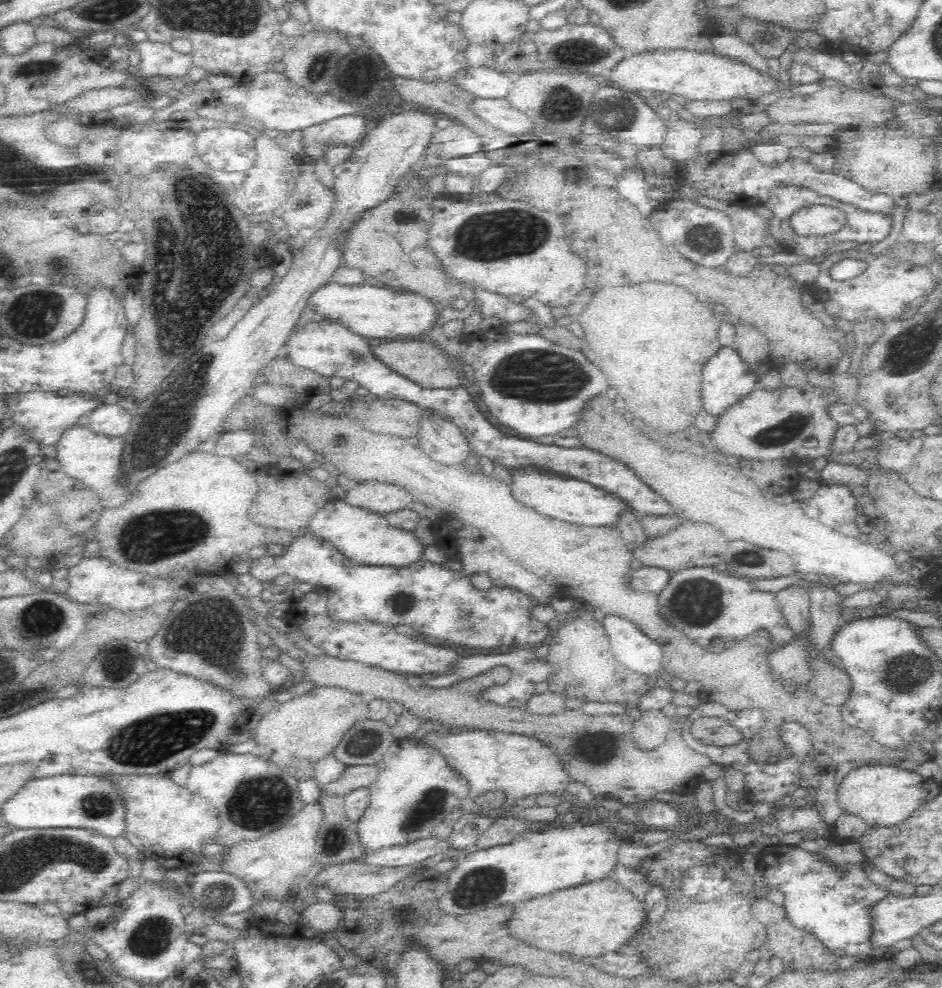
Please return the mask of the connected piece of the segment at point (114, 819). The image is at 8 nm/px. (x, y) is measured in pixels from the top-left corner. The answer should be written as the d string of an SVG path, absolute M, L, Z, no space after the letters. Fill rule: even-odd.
M58 774L30 780L7 800L2 815L10 828L87 828L114 839L126 834L126 813L127 800L120 779L98 774Z

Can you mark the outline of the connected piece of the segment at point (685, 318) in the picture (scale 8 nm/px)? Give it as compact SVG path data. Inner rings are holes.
M646 282L638 286L604 288L598 290L592 302L578 318L588 338L594 362L618 390L626 406L624 411L631 418L642 420L648 428L660 434L678 434L696 425L696 416L702 408L702 372L712 356L718 354L722 344L718 342L718 316L714 316L704 304L682 286L670 286L662 282Z

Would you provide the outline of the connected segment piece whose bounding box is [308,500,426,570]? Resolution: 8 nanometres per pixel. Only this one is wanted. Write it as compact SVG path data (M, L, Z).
M330 502L320 508L310 520L310 534L328 540L355 564L400 568L412 567L412 564L424 560L426 544L412 531L392 527L381 515L346 502Z

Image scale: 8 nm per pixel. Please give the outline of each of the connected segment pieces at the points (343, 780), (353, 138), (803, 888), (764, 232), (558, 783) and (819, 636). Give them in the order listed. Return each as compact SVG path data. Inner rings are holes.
M350 765L346 766L343 772L344 774L341 774L338 780L329 782L320 788L322 794L326 794L326 796L345 796L356 788L366 788L374 782L379 770L376 766ZM336 792L344 792L344 794L336 794Z
M346 114L337 118L303 128L302 154L308 166L316 166L324 156L338 146L356 147L365 134L366 120L360 114Z
M774 841L760 851L762 862L766 862L766 878L770 886L778 886L786 894L786 908L790 920L822 942L837 956L857 955L864 959L892 955L892 945L876 945L874 913L872 910L892 896L890 889L870 880L866 872L866 861L836 865L826 859L818 859L811 851L794 845L780 845Z
M714 200L712 209L730 213L730 220L734 223L734 248L752 251L771 242L768 235L769 225L752 207L743 208L734 203Z
M478 730L462 736L450 736L450 740L438 740L438 744L446 748L450 764L454 764L454 768L470 780L470 798L476 800L480 792L502 792L506 811L513 809L510 806L512 798L532 794L553 794L563 800L562 794L566 794L566 788L572 784L572 776L558 758L556 748L534 736Z
M812 588L810 590L810 613L812 613L812 635L818 649L824 648L831 642L842 623L840 612L835 604L840 597L834 590L828 588Z

